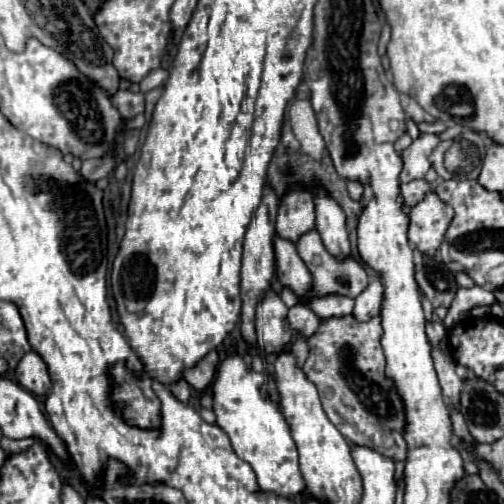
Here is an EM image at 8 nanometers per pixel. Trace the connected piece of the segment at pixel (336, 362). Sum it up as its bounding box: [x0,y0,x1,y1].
[304,315,408,461]

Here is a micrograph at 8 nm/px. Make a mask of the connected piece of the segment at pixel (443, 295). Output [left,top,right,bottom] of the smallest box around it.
[414,251,458,307]

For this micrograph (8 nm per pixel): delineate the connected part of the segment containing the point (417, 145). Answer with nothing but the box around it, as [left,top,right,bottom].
[400,133,440,183]

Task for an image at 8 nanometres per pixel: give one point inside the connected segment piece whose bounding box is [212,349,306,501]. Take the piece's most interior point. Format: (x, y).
(259, 434)

